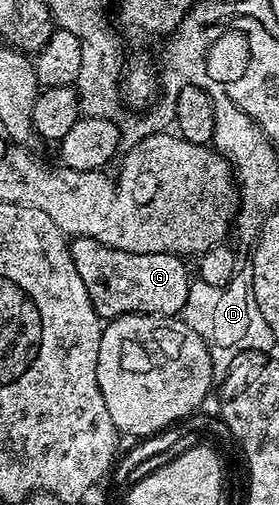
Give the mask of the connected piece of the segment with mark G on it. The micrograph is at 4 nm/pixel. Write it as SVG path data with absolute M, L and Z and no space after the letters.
M75 237L70 241L72 263L76 263L76 271L88 291L88 299L92 299L92 307L103 319L123 317L129 313L152 313L156 317L173 317L181 314L184 303L188 299L192 273L186 270L181 256L176 253L129 253L116 247L101 245L96 239Z

